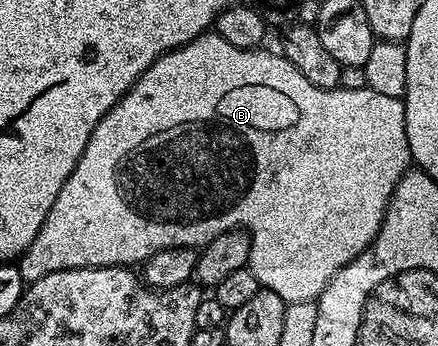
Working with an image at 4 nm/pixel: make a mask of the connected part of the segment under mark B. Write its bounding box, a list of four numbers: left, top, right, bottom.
[19,32,410,304]

